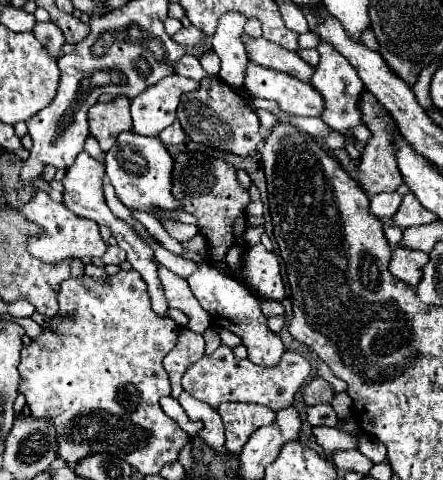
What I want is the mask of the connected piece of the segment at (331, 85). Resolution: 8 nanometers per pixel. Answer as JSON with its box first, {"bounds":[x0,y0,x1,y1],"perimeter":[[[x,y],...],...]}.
{"bounds":[309,42,363,136],"perimeter":[[[319,42],[317,50],[319,50],[319,54],[321,54],[321,62],[319,62],[319,66],[315,68],[315,72],[313,72],[311,80],[309,80],[309,84],[323,96],[325,110],[323,110],[323,114],[321,114],[321,120],[323,120],[329,128],[341,132],[343,136],[351,136],[349,128],[361,124],[361,112],[359,112],[359,108],[357,108],[357,102],[359,102],[359,96],[361,96],[361,92],[363,92],[363,82],[361,82],[361,78],[355,74],[355,68],[347,62],[347,58],[343,58],[333,46],[329,46],[327,42]]]}

